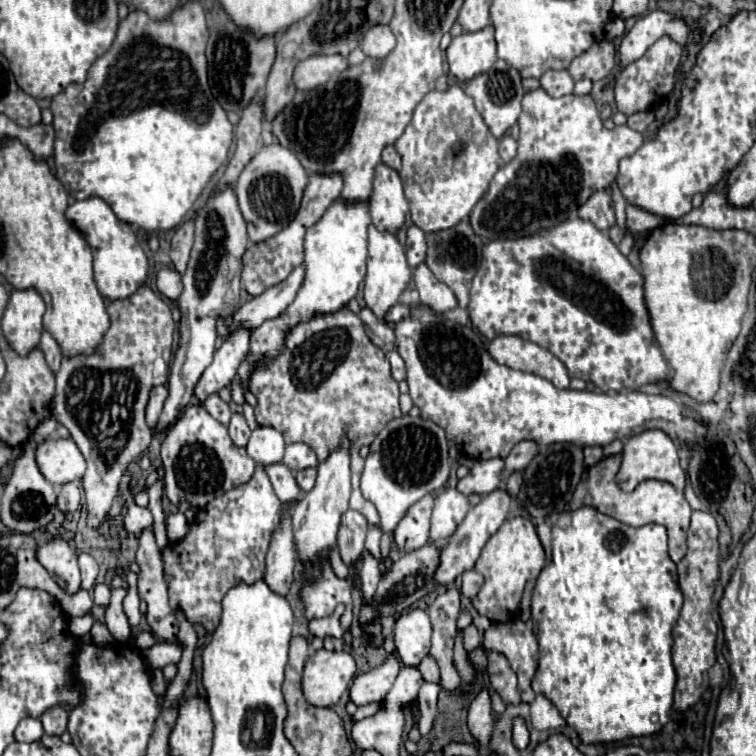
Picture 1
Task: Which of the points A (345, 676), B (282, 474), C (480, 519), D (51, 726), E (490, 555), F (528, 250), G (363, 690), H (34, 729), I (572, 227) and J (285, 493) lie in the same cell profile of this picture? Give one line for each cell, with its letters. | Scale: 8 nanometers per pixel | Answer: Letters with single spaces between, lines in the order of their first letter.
A
B J
C
D
E
F I
G
H

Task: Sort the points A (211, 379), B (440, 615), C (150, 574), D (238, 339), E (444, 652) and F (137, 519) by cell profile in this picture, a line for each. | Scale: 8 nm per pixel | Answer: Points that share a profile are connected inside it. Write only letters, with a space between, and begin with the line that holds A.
A D
B E
C
F

